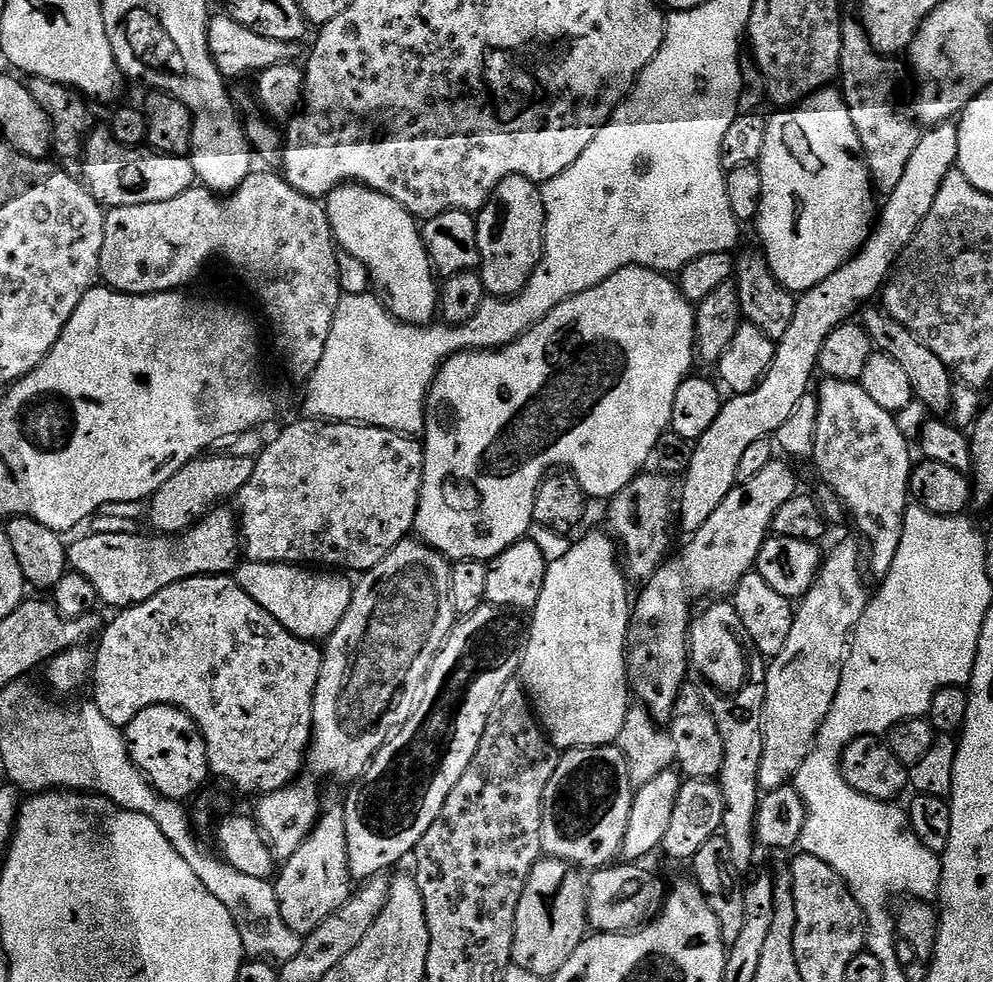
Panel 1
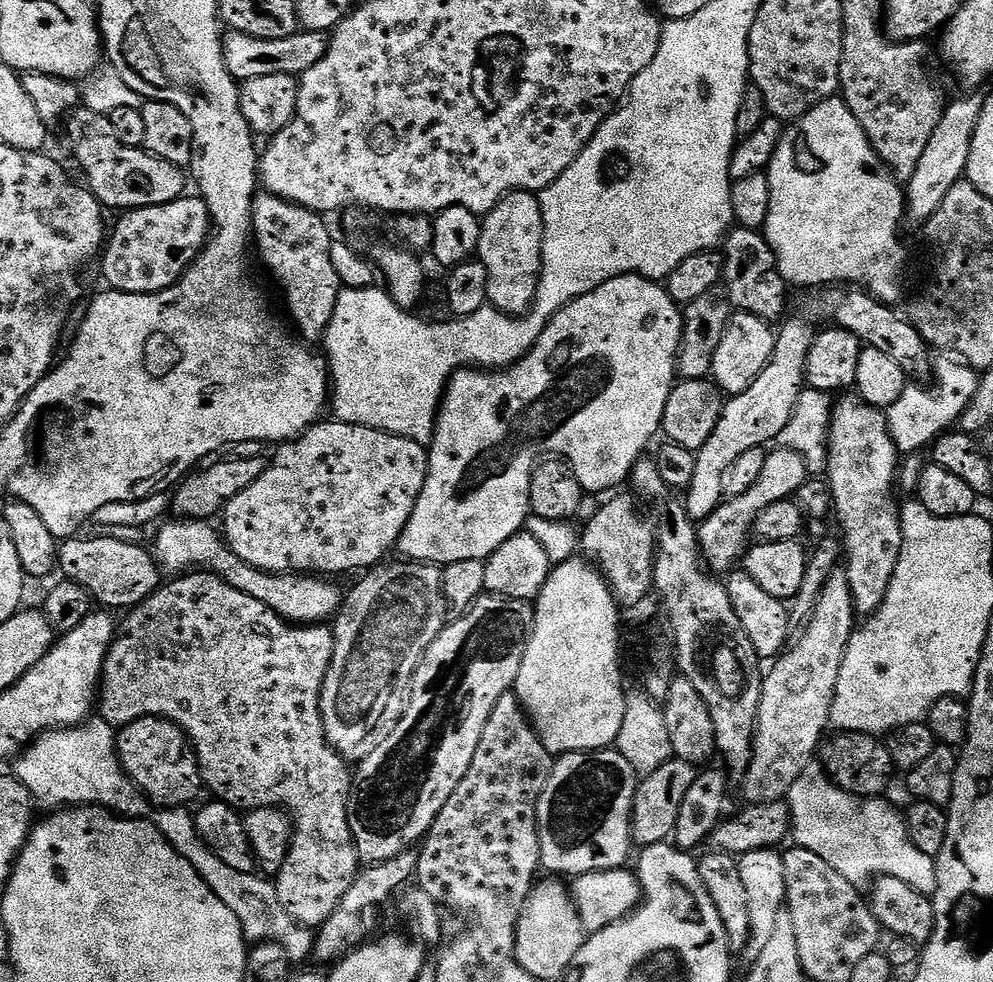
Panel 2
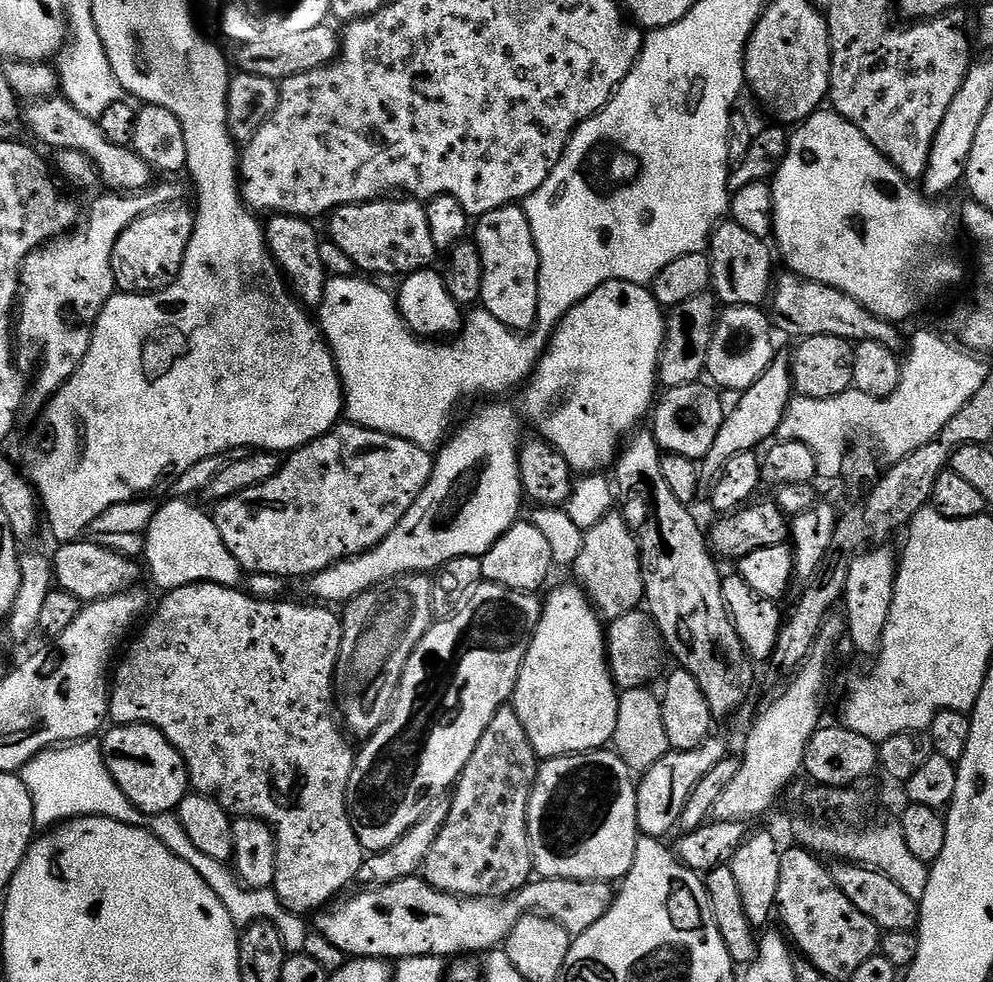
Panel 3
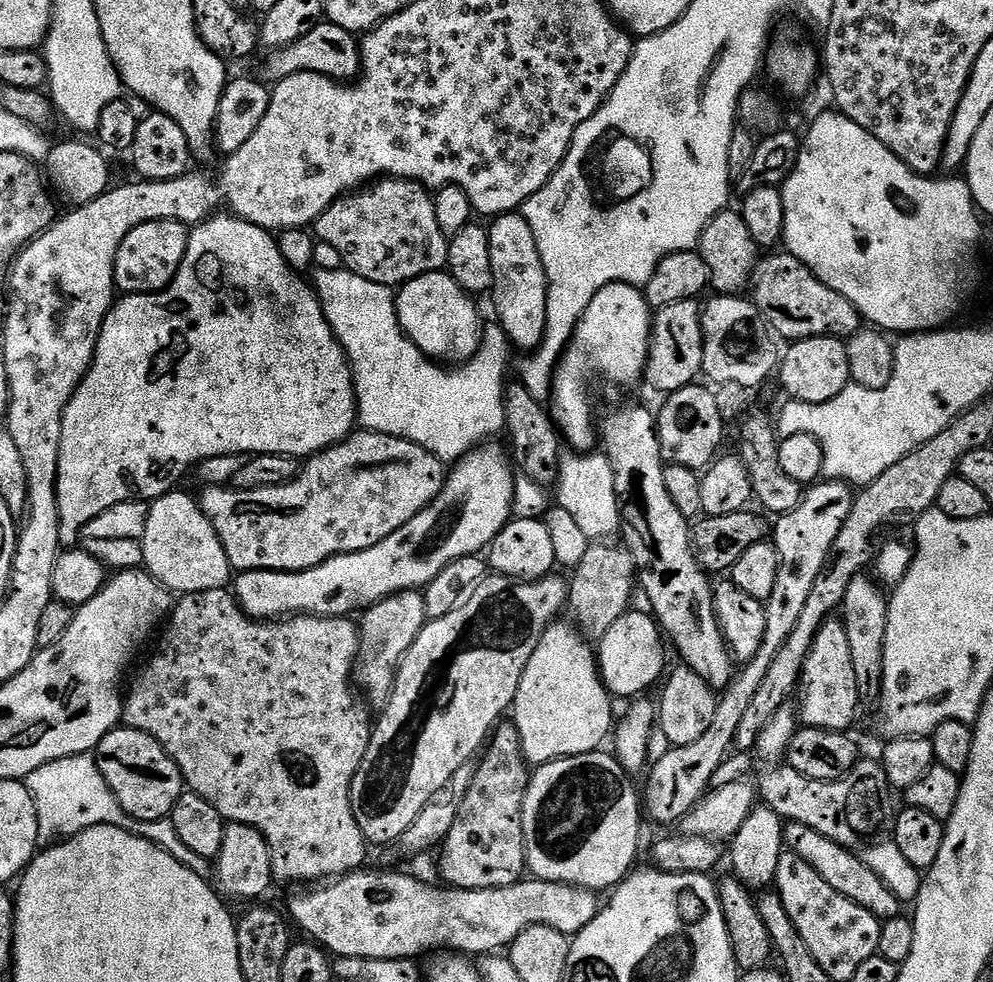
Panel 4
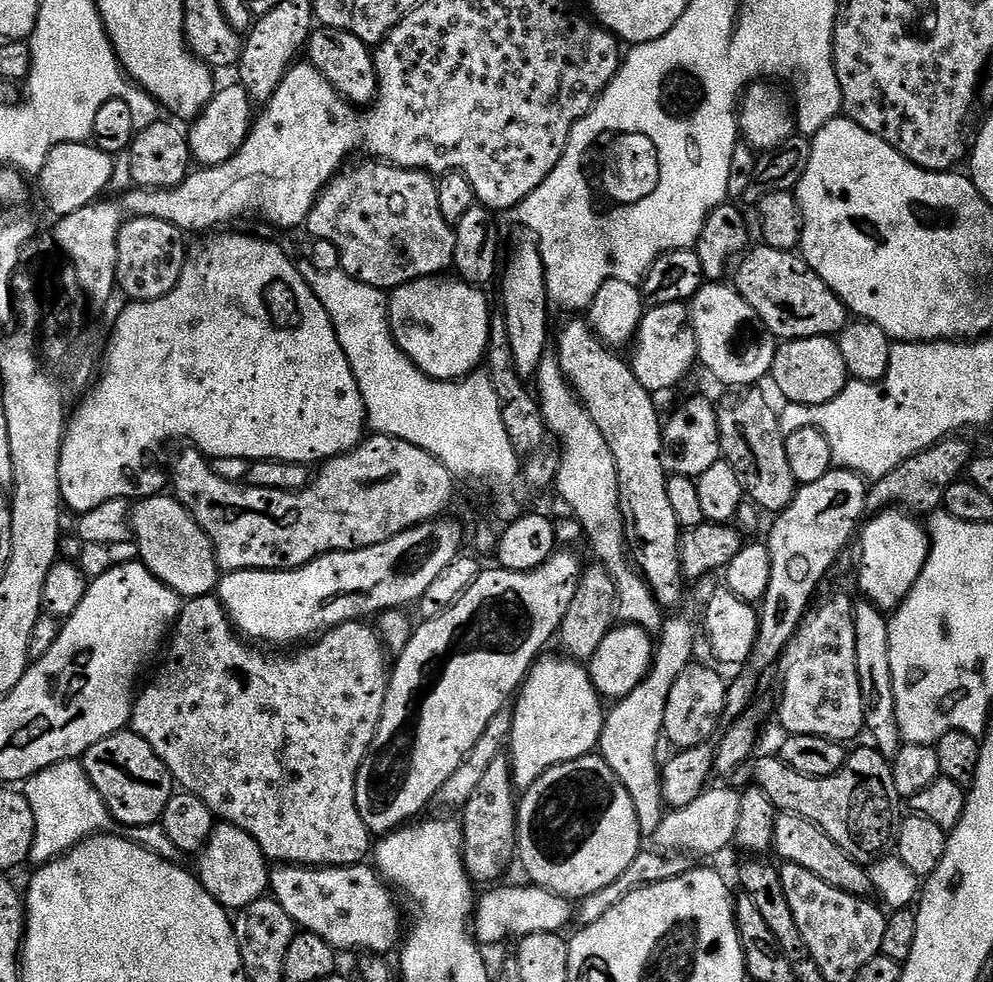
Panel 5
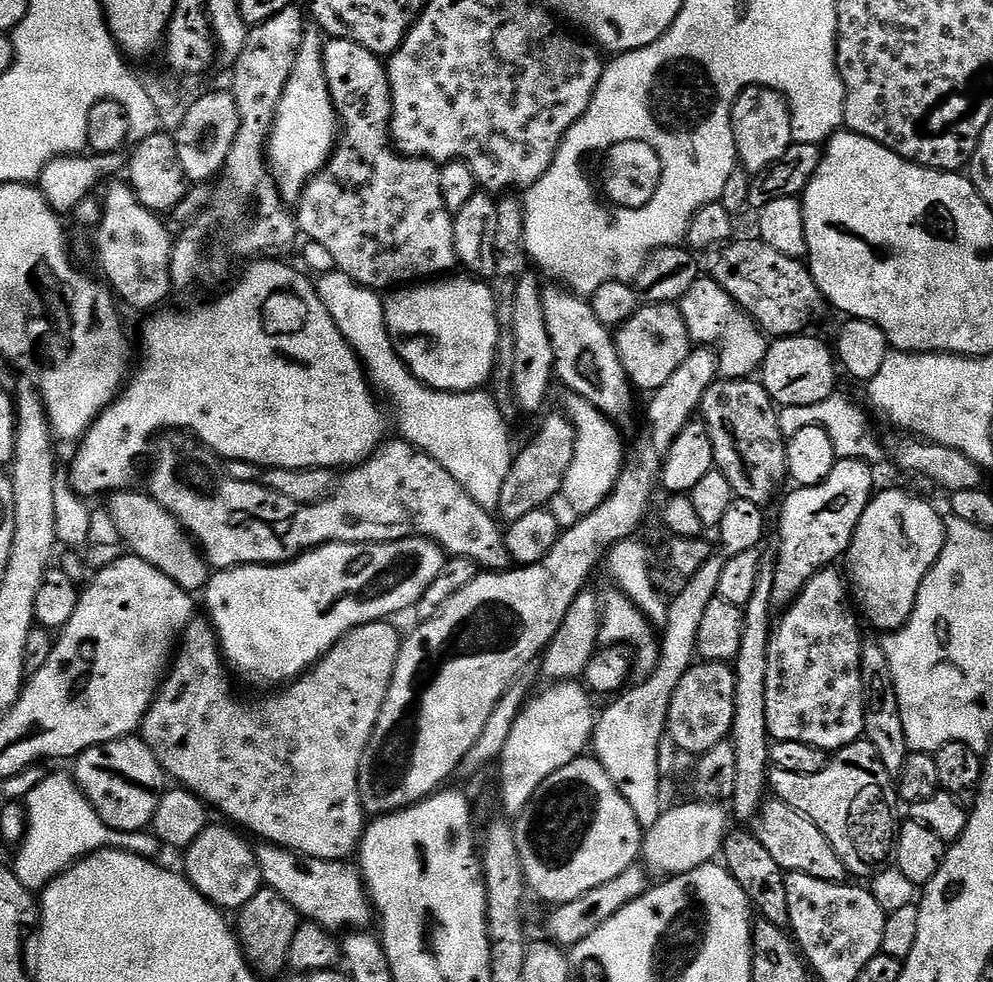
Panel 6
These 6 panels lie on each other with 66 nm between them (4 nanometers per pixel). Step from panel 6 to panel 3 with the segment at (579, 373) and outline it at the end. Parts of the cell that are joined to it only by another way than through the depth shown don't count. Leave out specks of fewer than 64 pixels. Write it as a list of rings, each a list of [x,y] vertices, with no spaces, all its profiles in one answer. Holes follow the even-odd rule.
[[[637,431],[619,453],[614,465],[614,484],[618,489],[619,499],[620,496],[624,499],[624,521],[636,534],[636,541],[640,547],[646,612],[659,628],[660,638],[667,651],[672,651],[675,663],[694,674],[702,694],[706,694],[706,702],[713,717],[720,721],[734,715],[747,702],[748,691],[752,688],[754,664],[748,659],[748,651],[744,648],[742,638],[738,638],[738,630],[734,630],[734,622],[724,605],[722,572],[716,569],[718,564],[709,549],[705,529],[700,529],[699,522],[692,517],[693,509],[678,502],[678,498],[674,498],[674,493],[670,491],[670,486],[666,486],[666,478],[662,478],[661,455],[656,437],[651,431]]]

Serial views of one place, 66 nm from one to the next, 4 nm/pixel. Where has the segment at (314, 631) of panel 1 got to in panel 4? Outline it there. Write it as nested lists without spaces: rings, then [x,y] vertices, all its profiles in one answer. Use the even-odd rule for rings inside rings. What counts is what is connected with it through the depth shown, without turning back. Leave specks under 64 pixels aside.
[[[180,491],[160,496],[148,504],[142,539],[143,567],[172,594],[227,589],[233,583],[234,569],[226,558],[226,550],[214,526],[204,517],[197,497]]]

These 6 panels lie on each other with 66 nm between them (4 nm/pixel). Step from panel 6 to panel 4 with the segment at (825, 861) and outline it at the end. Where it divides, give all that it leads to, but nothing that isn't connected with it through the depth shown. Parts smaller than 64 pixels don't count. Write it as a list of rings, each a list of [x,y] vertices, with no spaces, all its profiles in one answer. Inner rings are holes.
[[[791,822],[785,823],[784,826],[784,847],[787,851],[798,854],[798,858],[802,858],[806,866],[814,866],[819,876],[832,889],[838,890],[838,894],[850,898],[850,902],[858,902],[858,906],[873,912],[881,922],[901,915],[902,901],[889,890],[886,882],[882,882],[877,872],[868,867],[865,857],[857,854],[853,849],[844,848],[838,842],[818,834],[818,830],[810,830],[810,826]]]

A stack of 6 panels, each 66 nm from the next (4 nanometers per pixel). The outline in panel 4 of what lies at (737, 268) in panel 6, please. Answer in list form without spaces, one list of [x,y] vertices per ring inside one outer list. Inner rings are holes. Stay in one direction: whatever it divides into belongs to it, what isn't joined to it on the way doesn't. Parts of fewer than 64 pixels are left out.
[[[776,250],[765,255],[757,264],[750,285],[750,299],[756,309],[764,316],[764,321],[777,337],[785,341],[795,342],[806,338],[818,338],[819,336],[838,336],[847,338],[861,331],[862,317],[860,311],[850,302],[850,298],[842,298],[838,290],[830,290],[822,281],[810,271],[801,260],[794,258],[786,250]]]

